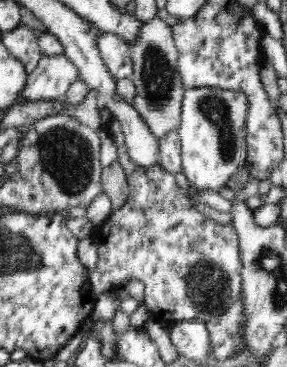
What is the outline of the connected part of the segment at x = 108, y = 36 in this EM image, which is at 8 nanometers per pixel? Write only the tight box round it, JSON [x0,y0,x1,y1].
[96,32,133,80]

